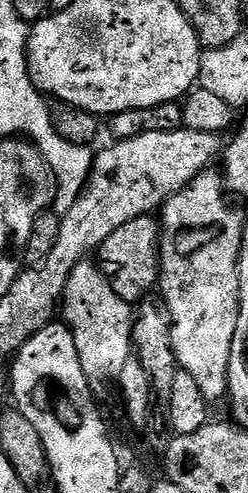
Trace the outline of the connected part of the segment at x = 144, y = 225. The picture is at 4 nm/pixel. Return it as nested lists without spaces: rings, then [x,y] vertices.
[[[147,215],[132,219],[132,223],[124,223],[124,227],[108,235],[102,248],[97,250],[96,257],[103,275],[116,291],[116,295],[131,303],[141,302],[160,281],[159,222],[153,216]]]

